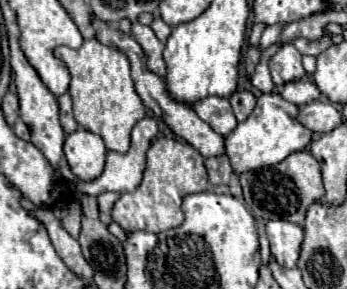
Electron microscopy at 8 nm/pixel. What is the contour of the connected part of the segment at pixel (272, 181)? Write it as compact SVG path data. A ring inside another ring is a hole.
M308 151L292 153L278 165L260 167L254 171L244 171L240 175L240 185L244 189L244 199L246 199L248 209L252 211L254 217L260 217L264 221L286 219L290 223L302 225L308 207L312 203L318 203L324 197L320 163Z

